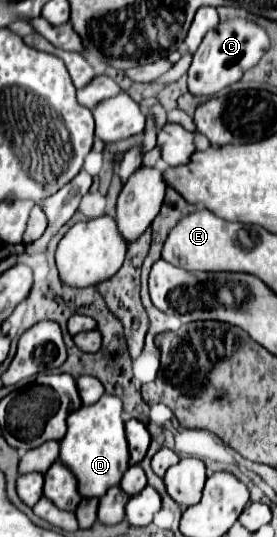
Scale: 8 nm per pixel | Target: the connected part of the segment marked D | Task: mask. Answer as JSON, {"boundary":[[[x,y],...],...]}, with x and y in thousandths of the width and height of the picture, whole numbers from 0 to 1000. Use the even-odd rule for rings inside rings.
{"boundary":[[[379,732],[350,750],[300,754],[242,777],[242,810],[220,821],[213,858],[227,858],[285,896],[300,926],[372,926],[394,907],[430,903],[444,877],[466,870],[466,832],[451,821],[444,747]]]}

